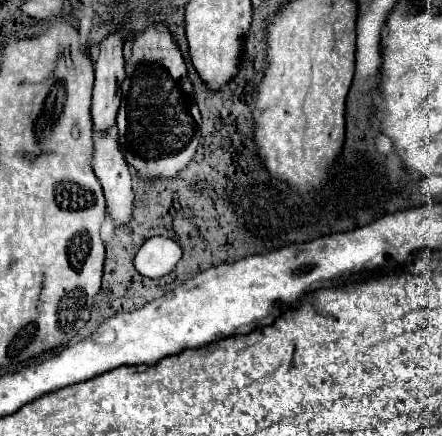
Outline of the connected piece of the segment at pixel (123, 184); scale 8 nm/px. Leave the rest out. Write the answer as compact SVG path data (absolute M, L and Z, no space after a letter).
M117 127L95 133L93 139L93 171L103 185L103 193L107 199L109 215L119 223L127 223L131 219L133 191L131 191L131 173L117 143Z

